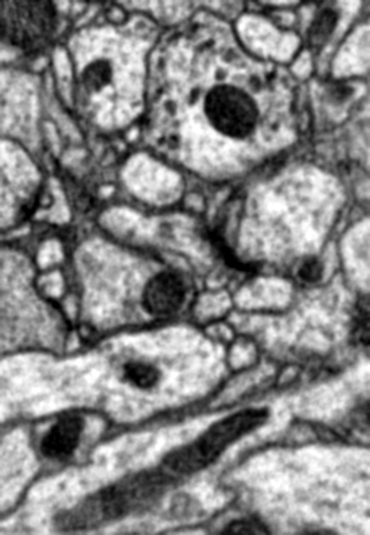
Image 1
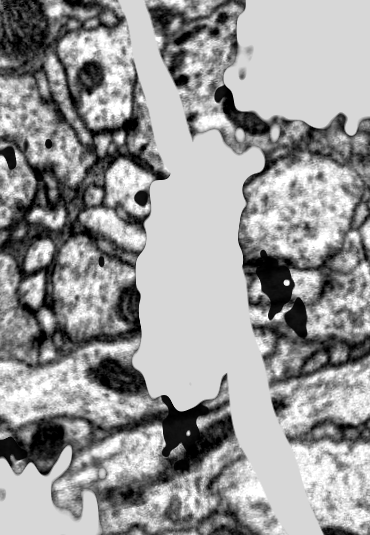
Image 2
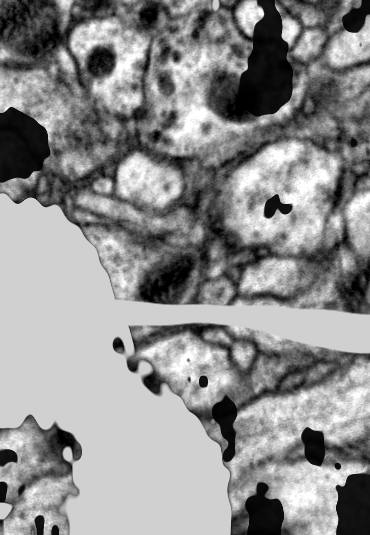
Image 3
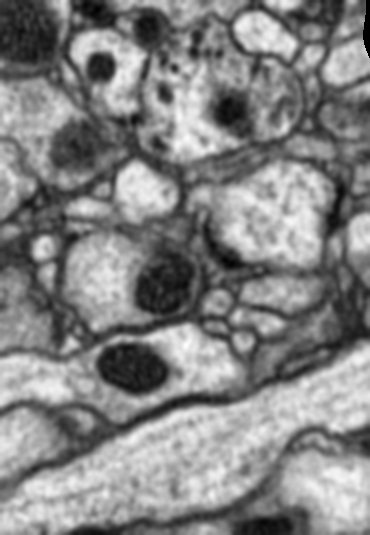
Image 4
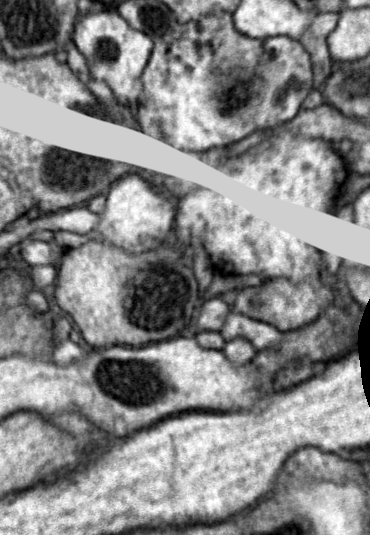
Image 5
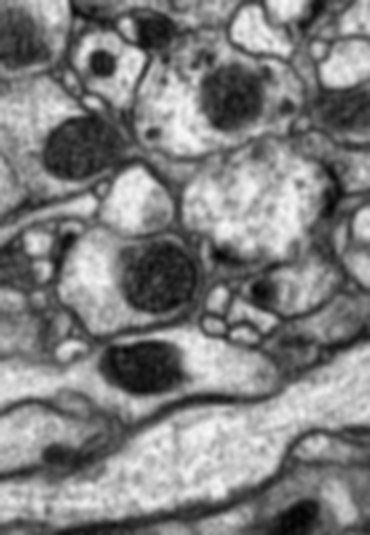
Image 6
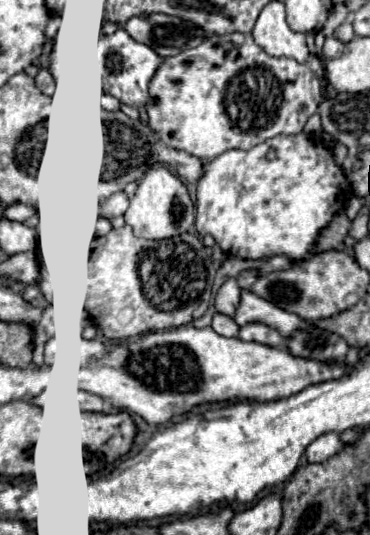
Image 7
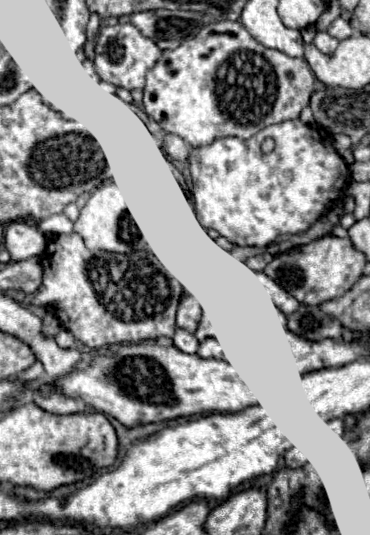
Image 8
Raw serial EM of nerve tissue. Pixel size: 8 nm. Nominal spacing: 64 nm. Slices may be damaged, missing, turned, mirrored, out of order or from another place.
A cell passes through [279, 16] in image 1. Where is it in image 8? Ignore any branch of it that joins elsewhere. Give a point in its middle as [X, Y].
[339, 29]

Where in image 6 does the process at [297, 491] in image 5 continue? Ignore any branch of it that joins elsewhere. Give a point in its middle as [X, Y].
[339, 493]

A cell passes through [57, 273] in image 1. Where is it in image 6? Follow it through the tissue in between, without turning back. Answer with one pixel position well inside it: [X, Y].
[44, 269]

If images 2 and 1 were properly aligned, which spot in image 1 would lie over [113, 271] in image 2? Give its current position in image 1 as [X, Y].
[135, 262]

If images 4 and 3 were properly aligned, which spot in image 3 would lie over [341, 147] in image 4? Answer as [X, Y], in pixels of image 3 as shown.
[343, 127]

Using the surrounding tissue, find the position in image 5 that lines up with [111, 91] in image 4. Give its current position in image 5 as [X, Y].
[116, 77]

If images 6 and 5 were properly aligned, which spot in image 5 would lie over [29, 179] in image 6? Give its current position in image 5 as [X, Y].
[24, 194]

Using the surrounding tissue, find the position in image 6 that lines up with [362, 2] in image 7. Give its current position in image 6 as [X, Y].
[350, 1]

